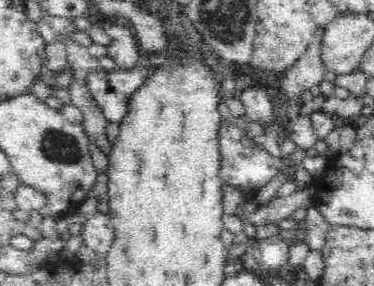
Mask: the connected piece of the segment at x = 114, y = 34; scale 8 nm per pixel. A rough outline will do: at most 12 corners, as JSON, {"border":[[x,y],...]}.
{"border":[[100,21],[115,41],[108,55],[116,71],[130,71],[141,60],[128,24]]}

